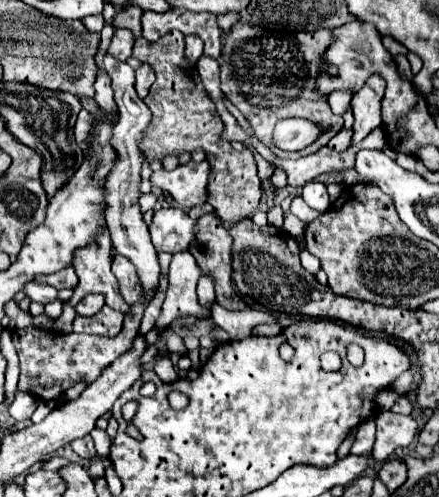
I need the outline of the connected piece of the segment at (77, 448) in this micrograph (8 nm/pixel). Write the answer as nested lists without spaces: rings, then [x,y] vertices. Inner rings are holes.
[[[85,435],[85,437],[77,439],[77,441],[73,441],[73,443],[71,443],[71,449],[73,449],[79,457],[89,457],[89,455],[93,455],[93,453],[95,453],[95,447],[93,447],[91,435]]]

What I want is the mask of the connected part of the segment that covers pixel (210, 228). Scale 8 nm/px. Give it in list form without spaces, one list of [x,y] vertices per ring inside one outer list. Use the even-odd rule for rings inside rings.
[[[209,213],[197,221],[195,239],[189,245],[189,253],[197,259],[201,273],[213,277],[215,301],[225,309],[245,309],[245,303],[237,297],[237,293],[233,291],[233,283],[231,283],[231,241],[233,239],[231,239],[229,231],[223,227],[223,221],[215,213]]]

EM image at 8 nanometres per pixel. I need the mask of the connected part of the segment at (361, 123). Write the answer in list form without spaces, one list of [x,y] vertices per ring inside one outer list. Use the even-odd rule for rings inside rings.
[[[371,75],[365,85],[353,93],[351,107],[355,115],[353,123],[353,143],[359,143],[375,127],[381,125],[381,99],[385,93],[385,79],[381,75]]]

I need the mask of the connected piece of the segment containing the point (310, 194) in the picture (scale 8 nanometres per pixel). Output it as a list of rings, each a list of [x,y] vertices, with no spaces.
[[[311,181],[303,187],[303,193],[301,193],[303,201],[317,209],[317,211],[327,211],[329,209],[329,195],[327,195],[327,187],[319,181]]]

